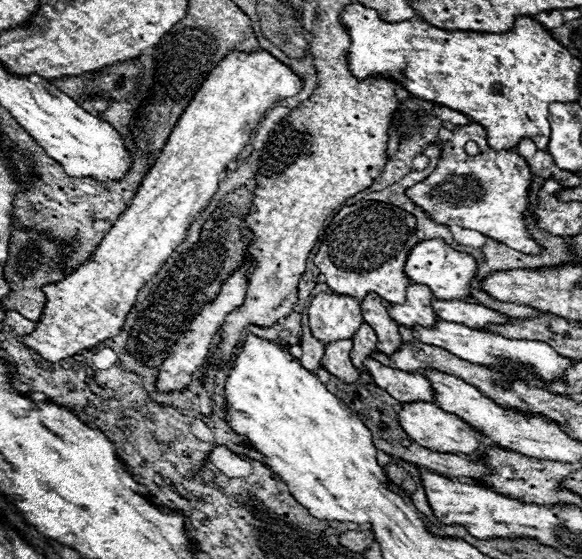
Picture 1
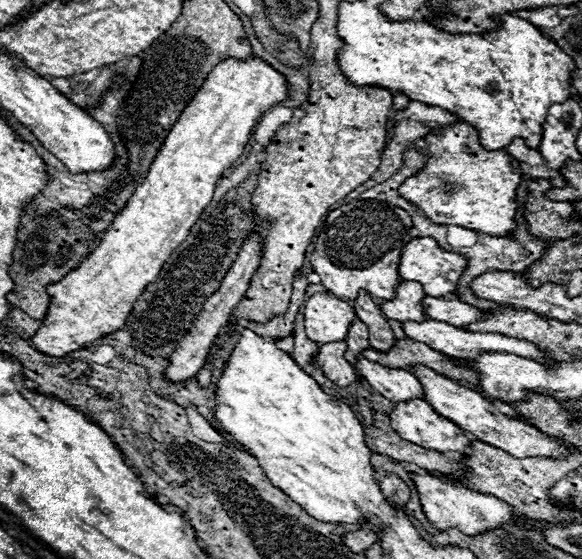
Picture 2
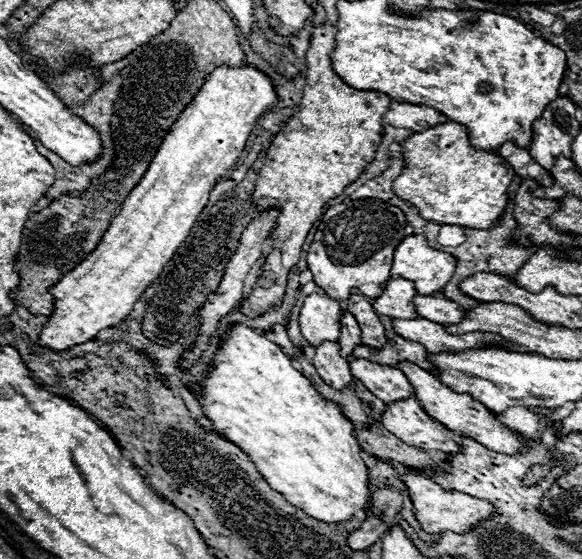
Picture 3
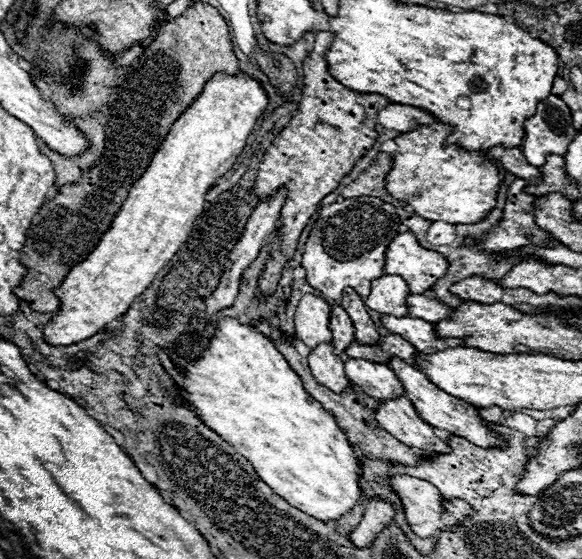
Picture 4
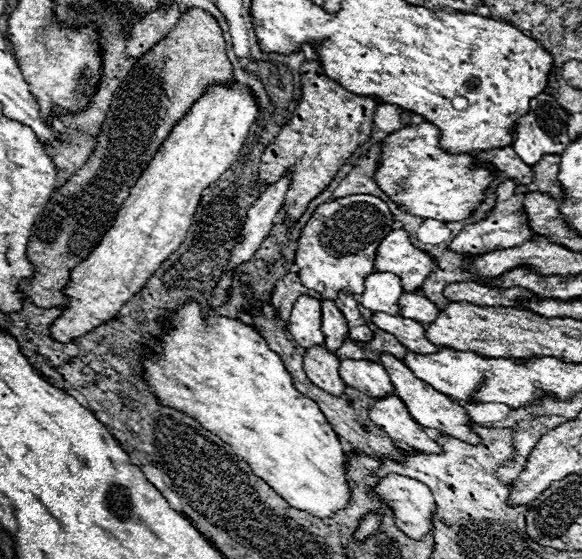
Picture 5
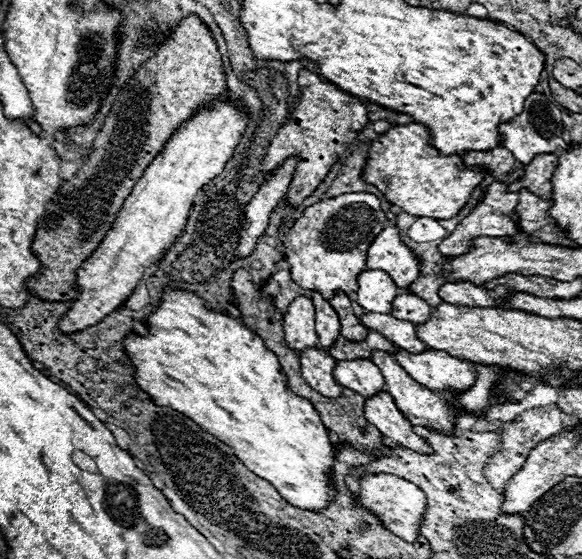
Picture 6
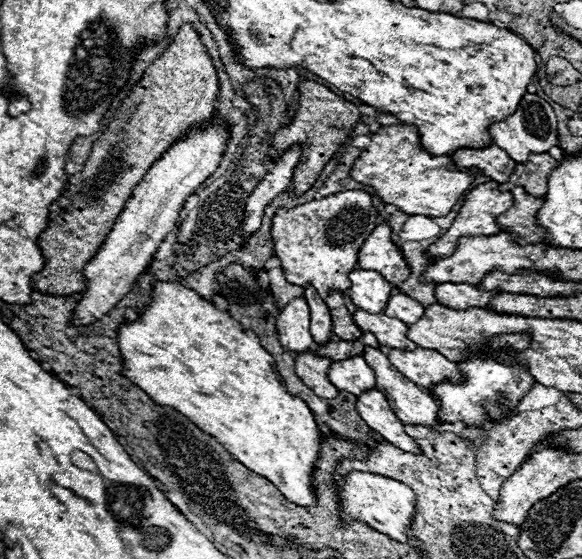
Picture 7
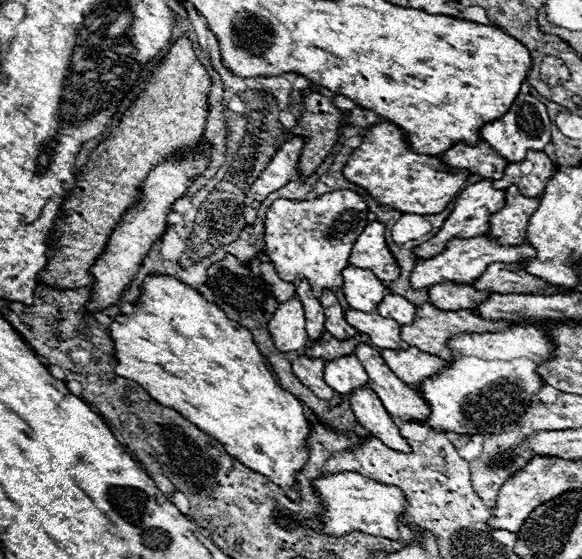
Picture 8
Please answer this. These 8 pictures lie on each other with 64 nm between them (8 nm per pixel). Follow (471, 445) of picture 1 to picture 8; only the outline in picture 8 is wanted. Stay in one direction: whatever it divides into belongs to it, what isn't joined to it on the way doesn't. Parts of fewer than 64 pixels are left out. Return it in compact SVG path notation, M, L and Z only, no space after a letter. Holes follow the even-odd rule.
M356 388L350 392L350 406L356 420L380 442L392 446L394 450L408 450L406 440L400 436L390 414L384 410L378 396L368 388Z

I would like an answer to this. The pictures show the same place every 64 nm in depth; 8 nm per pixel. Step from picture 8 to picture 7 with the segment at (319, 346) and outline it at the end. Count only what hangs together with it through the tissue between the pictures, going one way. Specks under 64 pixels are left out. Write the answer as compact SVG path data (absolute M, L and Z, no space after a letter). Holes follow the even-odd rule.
M362 334L356 340L340 340L336 336L330 336L330 340L326 344L316 346L314 352L318 356L326 356L330 360L346 360L352 356L360 356L366 346L380 348L380 344L376 344L376 338L372 334Z

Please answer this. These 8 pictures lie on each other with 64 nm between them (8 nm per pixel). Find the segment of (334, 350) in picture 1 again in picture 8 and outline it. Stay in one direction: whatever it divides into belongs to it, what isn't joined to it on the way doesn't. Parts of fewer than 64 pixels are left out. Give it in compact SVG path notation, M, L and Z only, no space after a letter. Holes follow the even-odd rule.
M298 356L296 360L292 360L292 372L296 374L296 378L300 378L300 382L304 382L304 386L308 386L308 390L312 390L318 398L332 398L334 390L328 388L328 384L324 382L324 360L322 358L308 358L308 356Z

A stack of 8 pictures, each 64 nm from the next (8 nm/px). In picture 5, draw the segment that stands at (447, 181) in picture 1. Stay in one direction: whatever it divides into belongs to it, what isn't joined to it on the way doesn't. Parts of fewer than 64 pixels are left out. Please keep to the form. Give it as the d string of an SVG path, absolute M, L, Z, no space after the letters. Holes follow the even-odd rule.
M422 122L416 126L404 126L392 134L388 134L382 144L388 144L386 148L380 148L380 164L374 172L374 180L380 186L382 192L388 194L388 198L392 202L396 202L398 206L406 208L412 216L420 216L420 218L434 218L440 222L458 222L470 216L472 210L476 210L482 192L486 190L486 186L490 186L492 178L494 178L494 168L488 164L480 166L474 162L474 156L470 154L448 154L446 150L442 150L438 146L438 138L440 138L440 130L434 124Z

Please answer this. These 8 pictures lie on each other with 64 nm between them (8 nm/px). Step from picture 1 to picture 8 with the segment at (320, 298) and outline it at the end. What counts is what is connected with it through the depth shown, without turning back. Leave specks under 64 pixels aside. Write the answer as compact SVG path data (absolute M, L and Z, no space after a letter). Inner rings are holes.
M296 298L282 302L276 308L276 314L272 316L272 322L268 322L266 326L266 330L272 334L276 350L304 350L310 342L304 322L304 308Z

